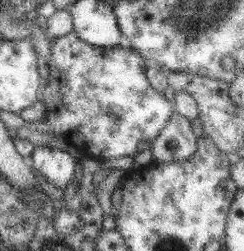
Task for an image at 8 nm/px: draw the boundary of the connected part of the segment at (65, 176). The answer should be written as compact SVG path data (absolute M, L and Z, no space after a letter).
M34 146L27 160L31 170L43 176L52 186L63 190L72 181L74 159L62 150L51 150L46 146Z

